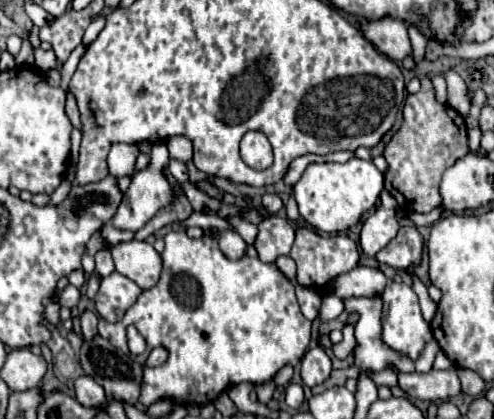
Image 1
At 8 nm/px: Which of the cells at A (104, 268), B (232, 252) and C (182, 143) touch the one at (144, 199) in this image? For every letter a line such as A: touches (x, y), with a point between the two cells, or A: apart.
A: apart
B: apart
C: touches (167, 149)

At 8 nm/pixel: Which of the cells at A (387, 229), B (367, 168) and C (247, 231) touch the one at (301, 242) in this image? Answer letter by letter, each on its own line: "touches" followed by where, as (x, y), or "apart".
A: touches (358, 247)
B: touches (338, 233)
C: apart

